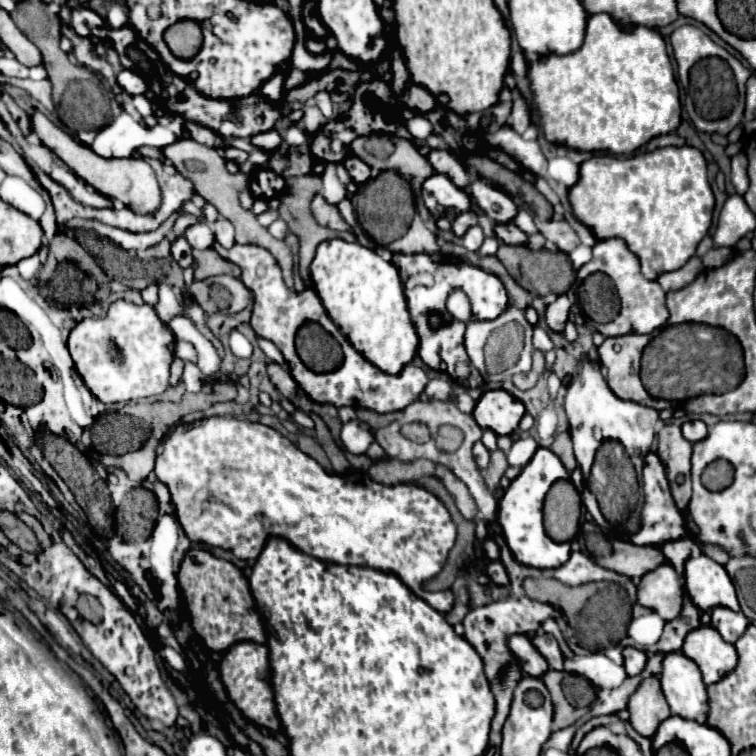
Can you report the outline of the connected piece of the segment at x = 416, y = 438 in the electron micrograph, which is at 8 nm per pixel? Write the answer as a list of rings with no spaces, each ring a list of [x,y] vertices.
[[[414,422],[414,424],[404,424],[404,426],[402,426],[402,436],[406,436],[406,438],[412,440],[412,442],[426,442],[426,440],[430,440],[428,428],[426,428],[424,424],[418,424],[418,422]]]

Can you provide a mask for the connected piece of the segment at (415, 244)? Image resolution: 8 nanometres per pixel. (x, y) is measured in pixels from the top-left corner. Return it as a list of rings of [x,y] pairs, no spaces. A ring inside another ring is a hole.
[[[416,214],[408,232],[392,242],[388,246],[390,252],[402,252],[402,254],[436,254],[440,252],[440,246],[436,242],[436,236],[424,226],[422,218]]]

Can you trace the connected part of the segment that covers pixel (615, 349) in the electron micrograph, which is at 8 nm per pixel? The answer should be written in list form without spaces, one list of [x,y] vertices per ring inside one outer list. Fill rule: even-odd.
[[[624,334],[624,336],[618,336],[618,338],[606,338],[604,344],[598,348],[598,354],[600,354],[600,362],[602,366],[606,366],[608,374],[606,374],[606,382],[608,386],[612,388],[612,392],[622,398],[622,400],[632,400],[632,402],[638,402],[638,404],[644,404],[644,406],[650,406],[654,410],[662,410],[668,406],[668,402],[664,400],[654,400],[644,388],[642,388],[642,382],[638,378],[638,370],[640,370],[640,356],[642,356],[642,350],[646,348],[646,344],[654,338],[654,334]]]

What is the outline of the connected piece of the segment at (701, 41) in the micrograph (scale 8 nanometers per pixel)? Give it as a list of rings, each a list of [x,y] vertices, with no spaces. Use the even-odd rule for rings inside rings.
[[[680,26],[670,36],[678,62],[678,80],[684,88],[684,108],[700,132],[730,134],[744,122],[746,80],[750,70],[696,26]]]

